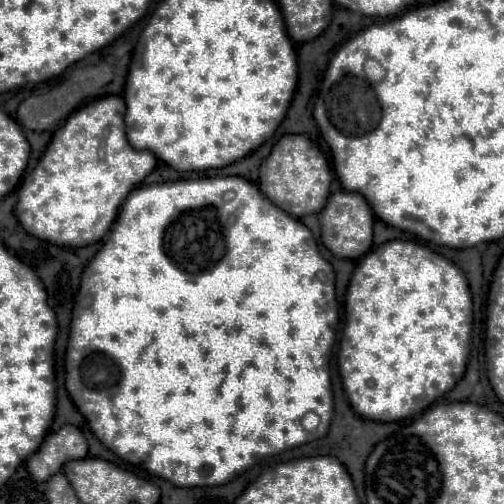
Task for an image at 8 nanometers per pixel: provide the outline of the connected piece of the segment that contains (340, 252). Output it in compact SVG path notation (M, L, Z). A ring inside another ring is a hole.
M333 193L321 211L321 241L335 255L343 259L361 259L373 239L373 211L359 193Z

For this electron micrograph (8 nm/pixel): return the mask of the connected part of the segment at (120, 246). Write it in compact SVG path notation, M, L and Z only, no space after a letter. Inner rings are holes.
M239 176L226 177L201 177L201 179L183 179L183 181L169 181L169 183L155 183L149 187L139 187L133 189L127 197L127 201L123 203L119 217L107 237L107 241L103 243L103 247L95 253L95 257L89 261L89 265L85 267L83 275L81 275L81 287L75 299L73 315L71 319L71 335L69 335L69 343L67 343L67 355L65 355L65 387L69 391L69 397L73 399L75 407L83 413L83 417L87 419L91 431L97 435L97 439L107 445L115 455L125 459L129 464L136 467L143 467L149 473L163 477L167 481L171 481L177 487L205 487L205 485L223 485L229 483L235 475L239 475L241 471L245 471L255 457L269 457L269 455L277 455L285 449L291 447L299 447L307 441L324 437L331 423L331 415L333 415L333 395L331 395L331 379L329 374L329 357L333 341L335 341L335 325L337 325L337 301L335 301L335 273L333 267L319 255L315 239L311 235L311 231L297 221L295 217L287 215L283 209L275 207L267 197L261 195L261 191L253 185L253 182ZM309 421L319 421L317 431L315 433L306 433L306 427Z

